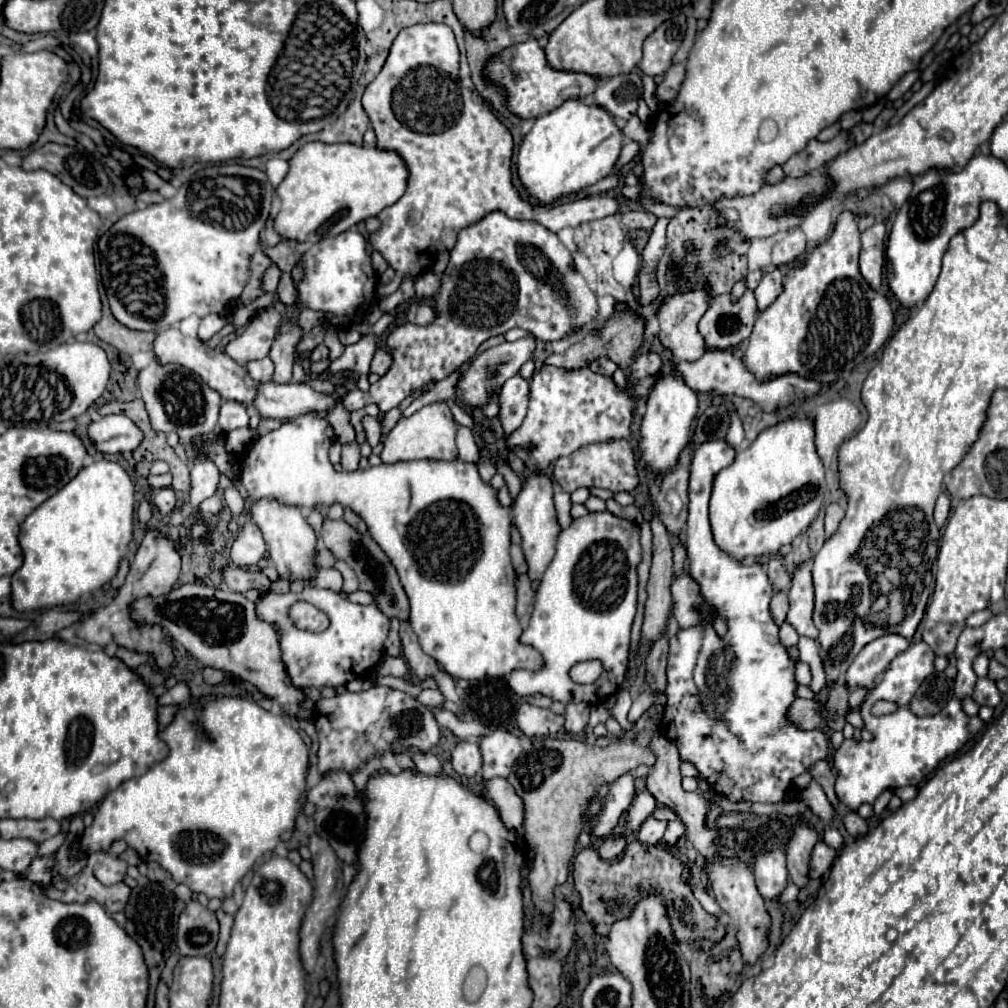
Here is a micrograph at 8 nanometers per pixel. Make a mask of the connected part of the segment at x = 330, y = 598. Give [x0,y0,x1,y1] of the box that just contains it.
[256,585,390,687]

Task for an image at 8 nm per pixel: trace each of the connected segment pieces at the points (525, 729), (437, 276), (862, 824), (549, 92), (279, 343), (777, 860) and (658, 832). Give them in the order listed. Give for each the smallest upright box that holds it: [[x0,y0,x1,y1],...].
[[516,703,564,737],[416,253,448,299],[844,811,868,837],[482,39,602,119],[270,323,302,383],[754,845,788,899],[638,815,668,845]]

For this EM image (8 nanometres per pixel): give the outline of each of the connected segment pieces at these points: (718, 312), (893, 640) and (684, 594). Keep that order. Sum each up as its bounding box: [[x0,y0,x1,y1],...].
[[698,289,756,349],[844,635,910,689],[672,571,728,635]]

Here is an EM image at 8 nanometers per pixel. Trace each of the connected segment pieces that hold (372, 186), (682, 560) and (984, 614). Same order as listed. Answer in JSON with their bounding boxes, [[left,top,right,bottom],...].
[[274,143,408,243],[672,541,686,573],[966,609,994,627]]

